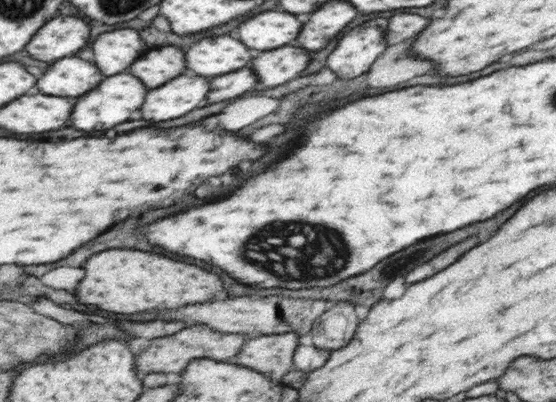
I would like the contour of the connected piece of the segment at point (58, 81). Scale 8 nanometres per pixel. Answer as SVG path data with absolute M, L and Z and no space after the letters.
M66 57L56 61L46 75L38 81L38 87L46 95L58 97L82 97L104 81L98 65L80 57Z

